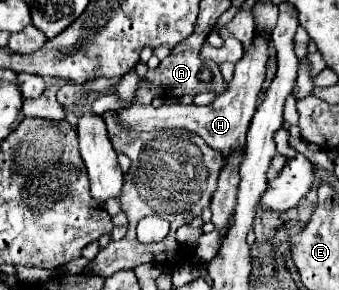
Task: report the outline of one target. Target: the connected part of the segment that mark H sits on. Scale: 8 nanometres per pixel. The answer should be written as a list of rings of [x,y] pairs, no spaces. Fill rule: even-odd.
[[[255,30],[255,40],[253,40],[251,48],[235,64],[235,74],[233,74],[231,84],[209,106],[163,104],[163,106],[155,108],[155,106],[145,106],[145,104],[133,104],[131,108],[119,110],[117,118],[123,126],[127,126],[131,130],[147,130],[149,132],[149,130],[161,130],[161,128],[185,128],[189,132],[199,134],[211,148],[221,152],[223,158],[229,158],[235,152],[239,152],[243,156],[249,120],[253,118],[253,114],[257,110],[257,100],[263,90],[267,60],[269,60],[269,40],[265,38],[265,32]]]

